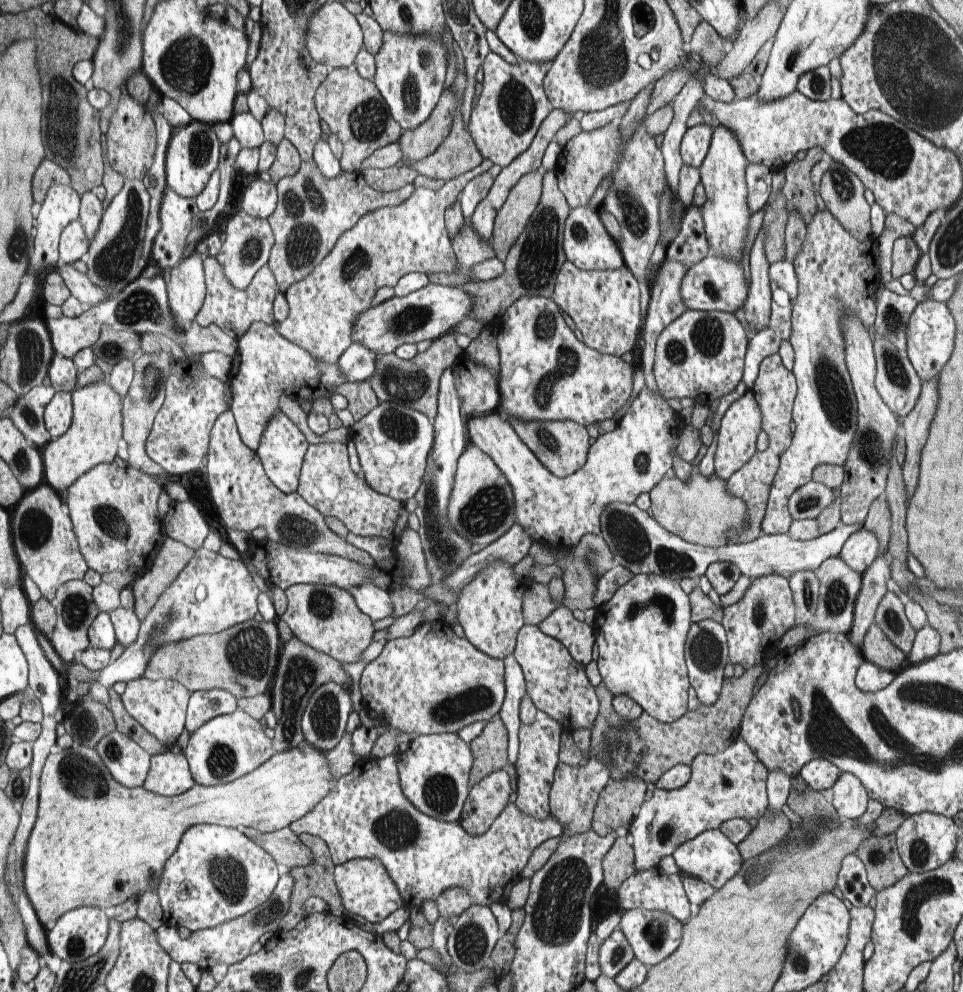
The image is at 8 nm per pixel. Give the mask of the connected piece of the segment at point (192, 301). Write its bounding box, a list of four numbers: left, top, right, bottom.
[165,250,206,332]

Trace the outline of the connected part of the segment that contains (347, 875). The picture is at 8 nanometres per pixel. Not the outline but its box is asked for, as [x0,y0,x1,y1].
[334,858,405,924]

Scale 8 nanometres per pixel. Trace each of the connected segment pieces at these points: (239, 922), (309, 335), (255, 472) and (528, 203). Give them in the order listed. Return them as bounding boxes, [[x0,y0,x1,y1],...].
[[155,871,294,971],[274,177,463,364],[206,408,376,568],[491,170,543,262]]

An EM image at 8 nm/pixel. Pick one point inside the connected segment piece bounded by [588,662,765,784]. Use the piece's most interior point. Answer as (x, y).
(648, 748)

